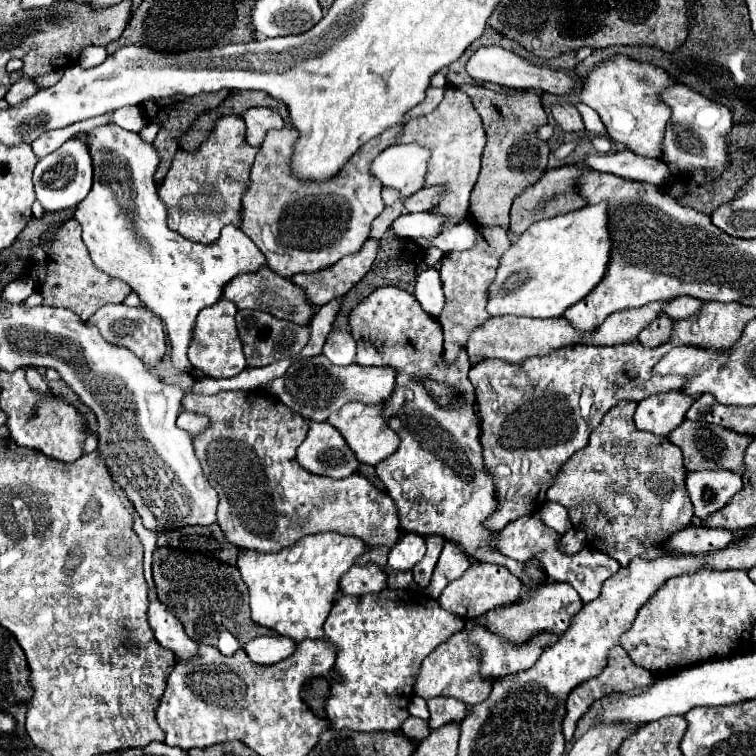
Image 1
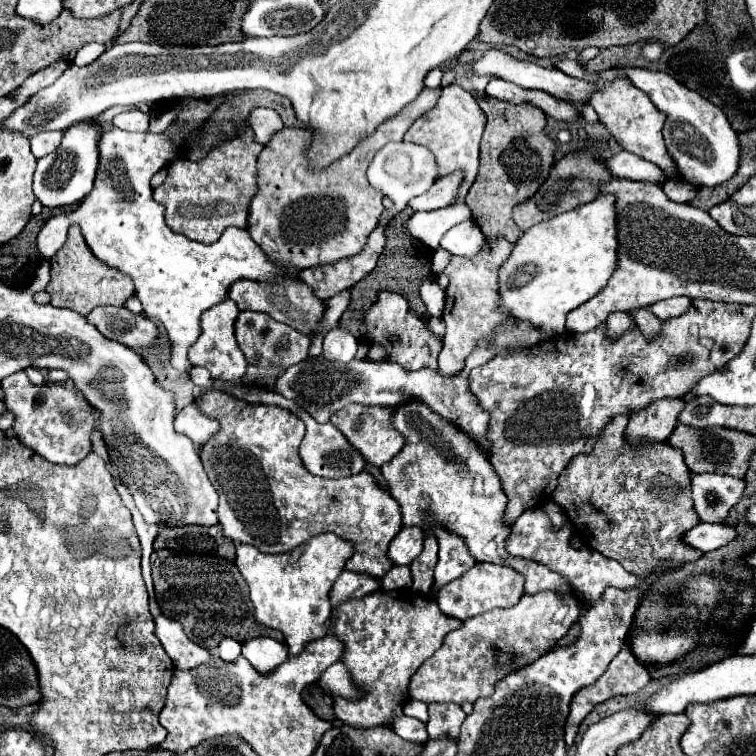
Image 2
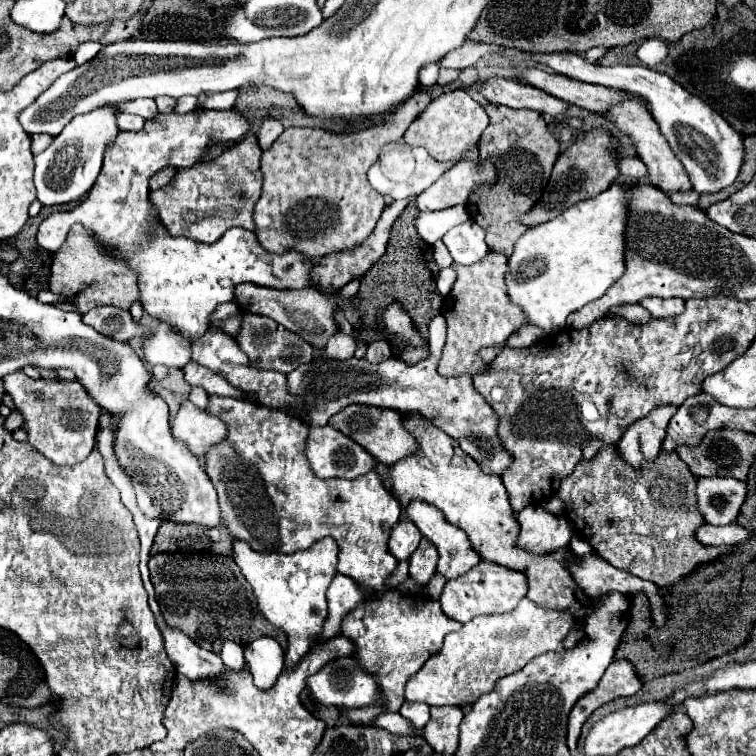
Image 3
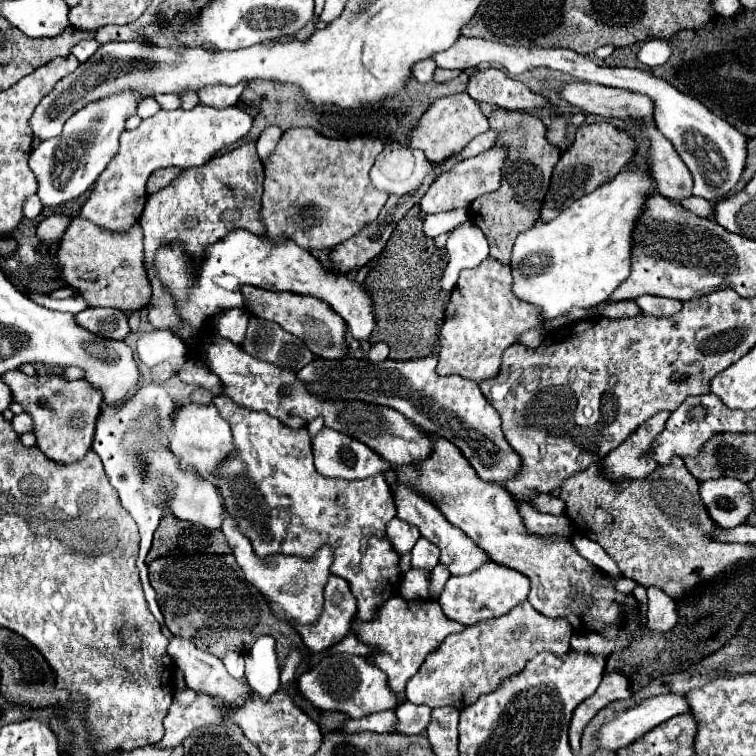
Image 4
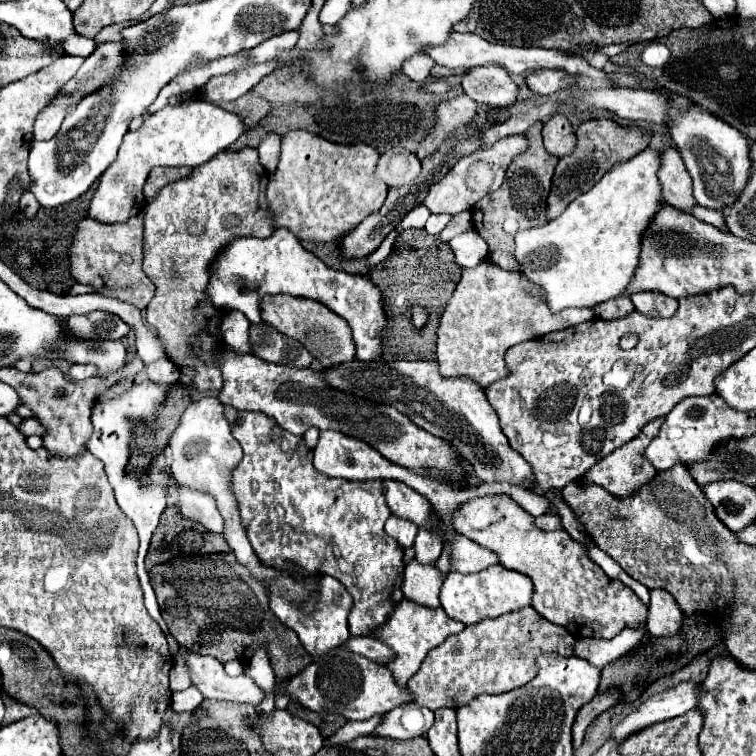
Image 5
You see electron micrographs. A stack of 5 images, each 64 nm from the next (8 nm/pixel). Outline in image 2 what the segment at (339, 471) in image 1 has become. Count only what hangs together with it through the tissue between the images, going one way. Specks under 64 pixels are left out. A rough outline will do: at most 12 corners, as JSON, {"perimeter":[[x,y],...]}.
{"perimeter":[[294,402],[306,424],[302,464],[322,478],[364,470],[364,458],[330,422],[318,424]]}

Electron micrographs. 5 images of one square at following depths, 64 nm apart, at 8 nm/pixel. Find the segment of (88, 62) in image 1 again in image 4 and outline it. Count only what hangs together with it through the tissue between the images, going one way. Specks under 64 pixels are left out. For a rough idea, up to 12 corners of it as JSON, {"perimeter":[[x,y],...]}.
{"perimeter":[[84,40],[72,48],[72,54],[86,62],[96,50],[96,40]]}

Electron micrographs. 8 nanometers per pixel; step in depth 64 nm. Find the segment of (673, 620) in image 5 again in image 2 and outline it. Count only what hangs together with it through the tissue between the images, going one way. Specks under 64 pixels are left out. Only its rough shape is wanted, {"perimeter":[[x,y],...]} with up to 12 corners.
{"perimeter":[[542,508],[512,524],[506,552],[564,576],[584,604],[636,578],[616,560],[568,546]]}

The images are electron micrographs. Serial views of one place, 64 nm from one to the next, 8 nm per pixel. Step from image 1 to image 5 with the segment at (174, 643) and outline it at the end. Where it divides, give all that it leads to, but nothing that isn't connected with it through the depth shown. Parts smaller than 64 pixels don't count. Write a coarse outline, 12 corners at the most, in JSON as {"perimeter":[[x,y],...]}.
{"perimeter":[[176,650],[192,686],[208,700],[258,706],[262,690],[246,676],[224,674],[212,656]]}

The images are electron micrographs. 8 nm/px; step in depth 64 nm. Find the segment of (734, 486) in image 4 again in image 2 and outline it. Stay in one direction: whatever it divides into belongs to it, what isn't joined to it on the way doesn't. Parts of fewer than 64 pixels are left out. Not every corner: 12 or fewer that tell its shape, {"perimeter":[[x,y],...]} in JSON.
{"perimeter":[[692,474],[702,522],[722,522],[742,498],[744,480]]}

